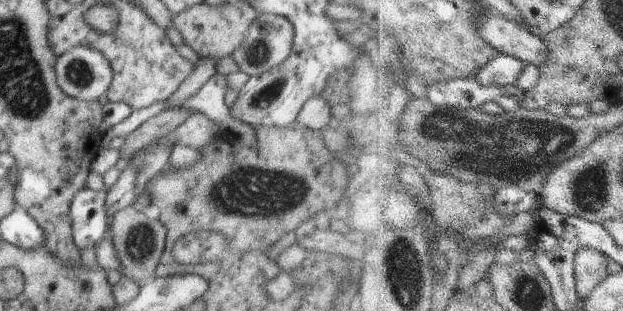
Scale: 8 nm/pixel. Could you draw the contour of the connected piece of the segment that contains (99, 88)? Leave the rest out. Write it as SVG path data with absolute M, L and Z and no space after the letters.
M83 45L74 46L58 56L55 75L61 91L81 101L103 97L113 81L109 61L99 50Z

